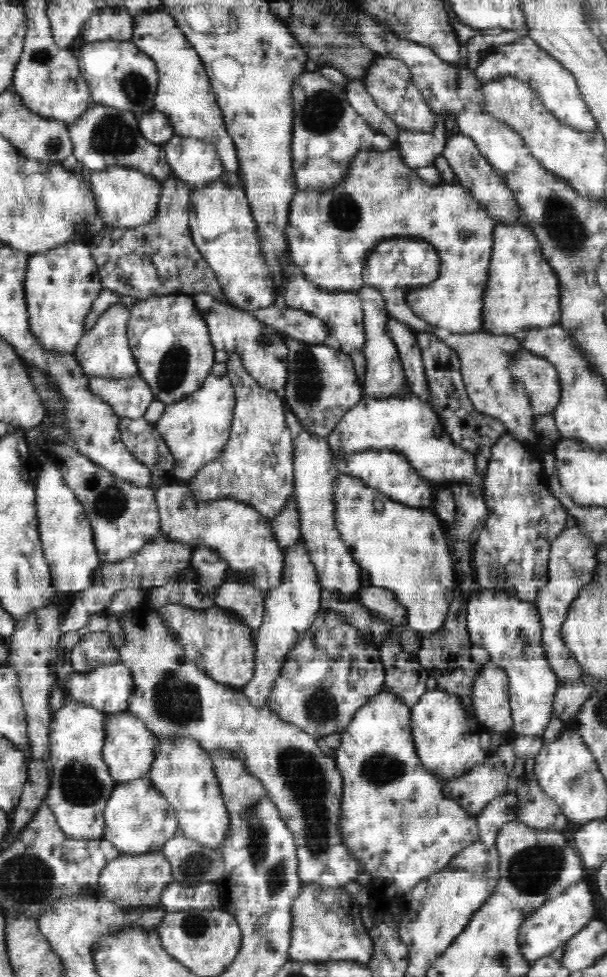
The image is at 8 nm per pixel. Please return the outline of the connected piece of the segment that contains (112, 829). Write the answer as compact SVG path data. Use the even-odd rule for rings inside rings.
M144 777L140 780L117 784L105 806L104 822L103 838L110 841L116 849L120 849L122 854L154 854L161 852L161 848L164 848L166 841L174 838L180 831L175 810L171 807L168 799L152 785L152 782Z

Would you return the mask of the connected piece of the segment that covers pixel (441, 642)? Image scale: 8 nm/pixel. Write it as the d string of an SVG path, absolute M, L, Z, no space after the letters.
M456 584L456 598L454 598L454 602L452 602L452 606L450 606L450 612L448 612L448 620L446 620L446 624L444 624L442 628L436 630L435 634L432 634L430 638L422 638L422 650L420 650L420 656L418 656L418 660L413 660L413 658L409 658L407 654L404 654L400 650L400 647L397 646L397 644L393 640L386 640L386 644L384 644L384 646L382 646L382 648L378 650L380 662L382 663L382 666L385 669L385 682L388 683L388 689L396 691L396 694L400 695L400 698L402 698L403 702L407 704L407 706L410 706L412 708L419 702L420 698L423 697L423 694L428 691L428 688L426 688L426 680L428 676L431 676L432 678L436 679L436 684L440 689L460 697L461 702L463 702L465 706L469 708L470 711L470 705L468 705L468 702L470 702L470 700L467 700L467 694L469 693L469 684L471 683L473 676L476 674L477 668L481 665L476 664L471 659L470 649L472 645L473 644L469 641L469 636L467 633L467 602L461 602L461 600L457 598L457 584Z

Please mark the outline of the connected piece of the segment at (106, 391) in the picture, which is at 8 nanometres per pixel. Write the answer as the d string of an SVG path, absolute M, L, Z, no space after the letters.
M98 375L87 376L88 388L100 397L121 418L136 421L144 418L155 401L155 394L148 382L139 376L109 379Z

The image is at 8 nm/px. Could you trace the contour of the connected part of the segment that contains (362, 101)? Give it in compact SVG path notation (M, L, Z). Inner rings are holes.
M348 79L343 82L345 86L346 97L352 108L358 111L362 120L372 128L377 130L389 138L398 139L400 134L400 127L390 118L384 110L382 110L375 99L370 95L366 89L366 85L361 79Z

